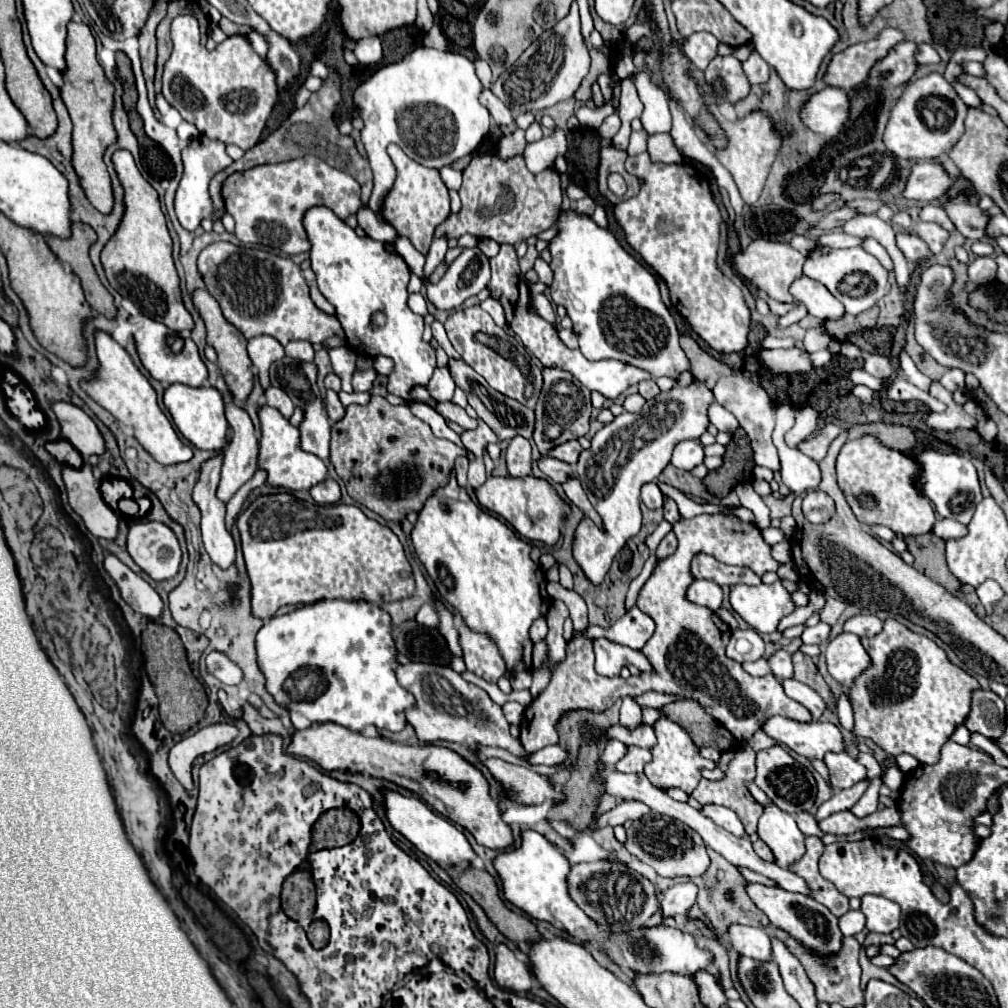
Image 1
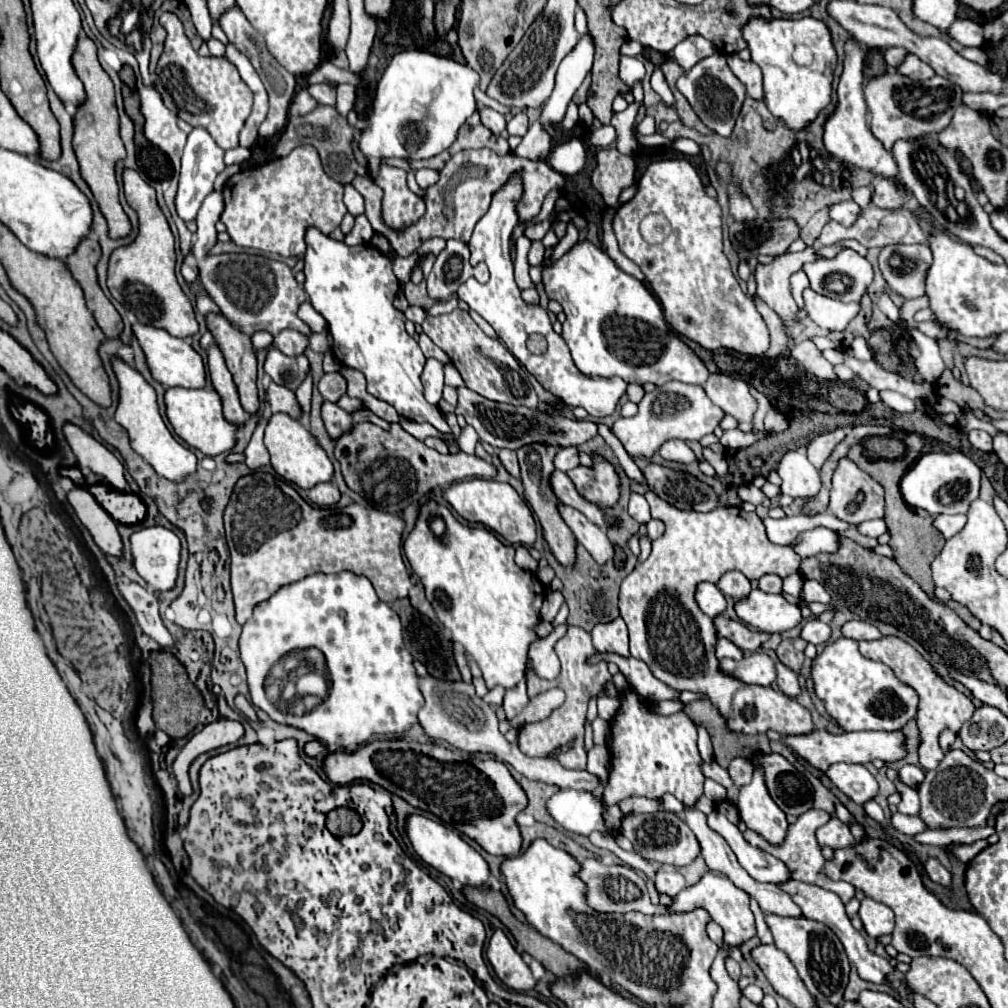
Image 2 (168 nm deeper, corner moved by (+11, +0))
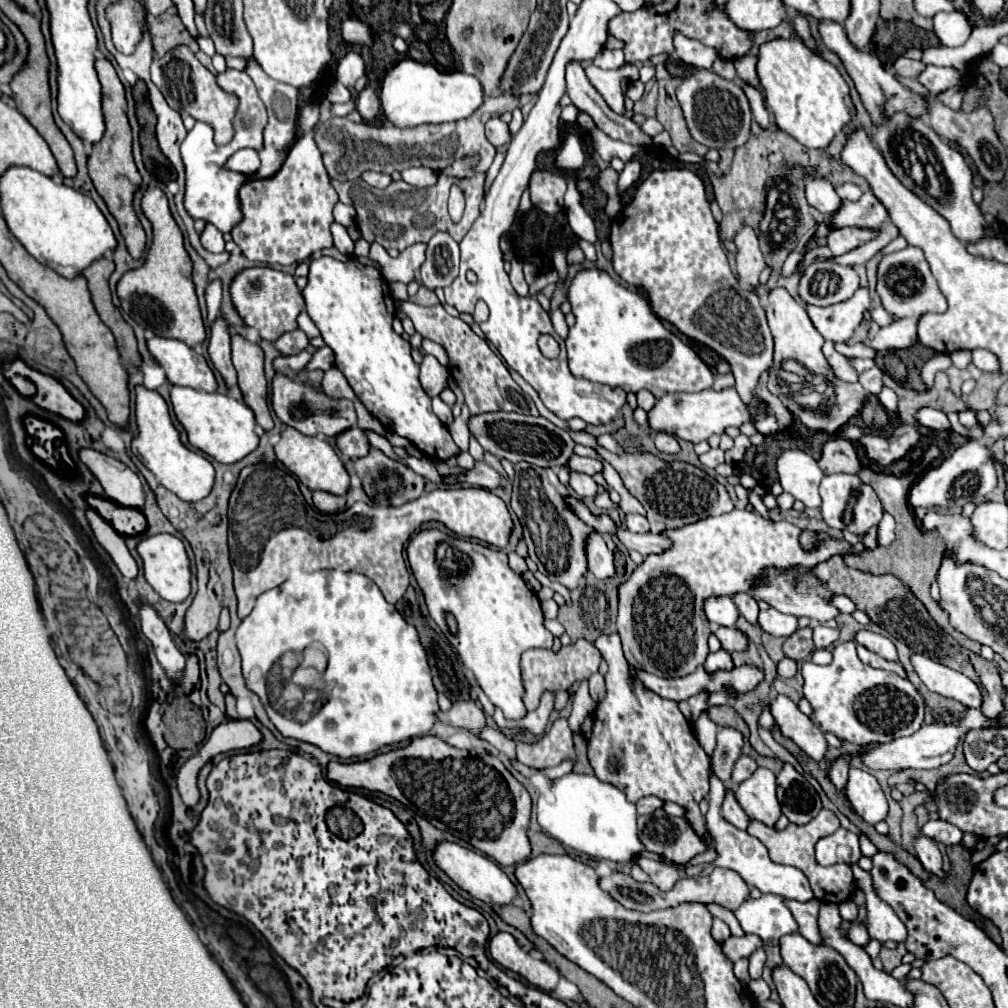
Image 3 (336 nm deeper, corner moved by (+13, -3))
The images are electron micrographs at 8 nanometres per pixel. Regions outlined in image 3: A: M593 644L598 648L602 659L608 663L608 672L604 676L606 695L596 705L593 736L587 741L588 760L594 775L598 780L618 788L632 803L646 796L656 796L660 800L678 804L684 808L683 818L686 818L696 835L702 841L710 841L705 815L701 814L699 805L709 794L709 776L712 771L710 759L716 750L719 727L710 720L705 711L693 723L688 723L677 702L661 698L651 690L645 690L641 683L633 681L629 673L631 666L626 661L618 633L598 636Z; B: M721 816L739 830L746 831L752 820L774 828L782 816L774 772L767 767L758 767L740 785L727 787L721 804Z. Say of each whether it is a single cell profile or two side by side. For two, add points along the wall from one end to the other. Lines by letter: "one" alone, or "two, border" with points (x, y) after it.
A: two, border (691, 723), (692, 733), (709, 759)
B: two, border (734, 788), (735, 800), (750, 820)

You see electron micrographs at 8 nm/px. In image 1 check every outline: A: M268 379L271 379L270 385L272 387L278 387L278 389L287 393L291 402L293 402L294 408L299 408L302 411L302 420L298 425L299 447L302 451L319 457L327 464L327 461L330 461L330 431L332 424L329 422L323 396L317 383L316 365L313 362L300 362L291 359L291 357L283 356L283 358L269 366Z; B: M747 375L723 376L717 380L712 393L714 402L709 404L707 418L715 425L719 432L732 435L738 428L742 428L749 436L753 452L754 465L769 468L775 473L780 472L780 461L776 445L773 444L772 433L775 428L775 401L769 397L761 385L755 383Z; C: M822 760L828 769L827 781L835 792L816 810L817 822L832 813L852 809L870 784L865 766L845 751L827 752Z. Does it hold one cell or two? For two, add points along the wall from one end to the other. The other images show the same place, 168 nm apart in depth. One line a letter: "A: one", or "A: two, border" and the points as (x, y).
A: one
B: two, border (714, 402), (718, 402), (726, 408), (734, 416), (740, 427)
C: two, border (866, 777), (863, 777), (851, 786), (835, 791)

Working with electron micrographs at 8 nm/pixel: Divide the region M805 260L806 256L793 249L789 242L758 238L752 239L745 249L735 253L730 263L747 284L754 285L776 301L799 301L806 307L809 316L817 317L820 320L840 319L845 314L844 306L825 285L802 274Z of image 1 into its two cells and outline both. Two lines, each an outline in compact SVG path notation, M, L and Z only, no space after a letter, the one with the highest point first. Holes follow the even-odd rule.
M758 238L741 249L739 253L732 256L731 262L733 269L744 281L749 285L754 285L759 290L767 294L767 296L776 299L776 301L792 302L789 286L802 275L802 268L805 263L806 256L799 253L789 245L781 241L770 241L769 239Z
M805 274L800 275L791 286L789 292L795 302L803 303L809 316L820 320L840 319L845 314L845 308L829 289L819 281L815 281Z

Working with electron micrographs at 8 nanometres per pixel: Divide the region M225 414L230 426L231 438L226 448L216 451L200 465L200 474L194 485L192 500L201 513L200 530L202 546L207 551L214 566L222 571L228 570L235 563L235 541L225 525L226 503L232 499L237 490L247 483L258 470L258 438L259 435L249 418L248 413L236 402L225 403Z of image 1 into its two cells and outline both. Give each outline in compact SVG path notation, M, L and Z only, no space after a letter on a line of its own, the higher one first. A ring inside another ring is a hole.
M234 401L225 404L225 414L230 426L231 438L229 444L224 448L223 463L216 492L216 497L223 501L224 504L230 501L233 495L237 493L237 490L240 489L244 483L247 483L258 470L257 458L259 438L253 426L254 424L251 422L252 420L249 418L250 416L242 409L242 406L236 405Z
M224 448L216 451L215 455L208 457L206 461L202 462L200 465L198 480L194 485L194 489L192 489L192 500L195 502L195 505L199 507L199 511L201 513L200 530L202 534L202 546L204 546L204 550L207 551L206 553L209 554L208 556L211 558L214 566L218 566L222 569L222 571L225 571L235 563L236 545L225 525L226 504L216 497L223 457Z

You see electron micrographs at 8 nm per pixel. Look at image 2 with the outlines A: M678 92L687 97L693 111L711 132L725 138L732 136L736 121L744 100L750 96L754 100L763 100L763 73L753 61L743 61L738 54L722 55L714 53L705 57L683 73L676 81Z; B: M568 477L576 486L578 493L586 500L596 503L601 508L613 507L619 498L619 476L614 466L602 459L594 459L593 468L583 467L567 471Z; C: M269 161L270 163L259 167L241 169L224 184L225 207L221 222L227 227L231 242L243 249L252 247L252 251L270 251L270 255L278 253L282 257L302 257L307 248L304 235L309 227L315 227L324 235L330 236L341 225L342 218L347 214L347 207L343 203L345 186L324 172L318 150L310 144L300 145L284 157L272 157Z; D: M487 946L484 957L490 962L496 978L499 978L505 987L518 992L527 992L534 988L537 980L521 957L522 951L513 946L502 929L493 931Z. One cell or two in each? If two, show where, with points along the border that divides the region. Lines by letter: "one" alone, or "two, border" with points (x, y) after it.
A: two, border (726, 56), (727, 66), (743, 85), (747, 95)
B: one
C: one
D: one

